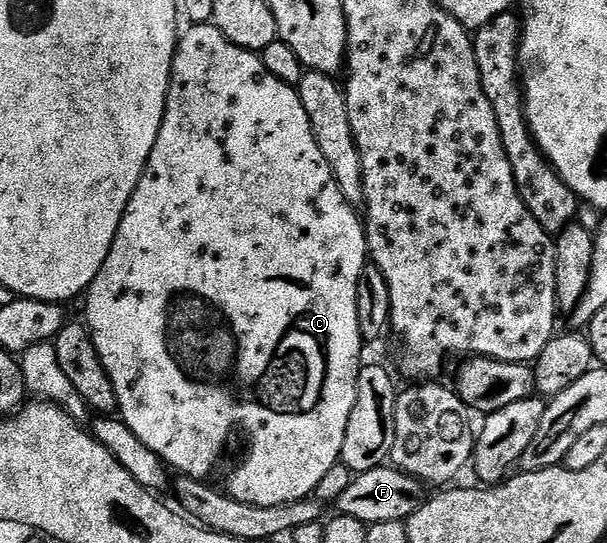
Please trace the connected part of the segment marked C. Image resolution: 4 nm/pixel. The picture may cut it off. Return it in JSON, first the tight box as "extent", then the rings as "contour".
{"extent":[84,22,368,506],"contour":[[[211,22],[211,23],[207,23],[207,24],[195,24],[195,25],[193,25],[193,26],[190,26],[190,27],[187,27],[187,29],[188,29],[188,30],[187,30],[187,32],[186,32],[186,29],[185,29],[185,31],[183,31],[183,32],[182,32],[182,33],[181,33],[181,36],[180,36],[180,39],[179,39],[179,42],[178,42],[178,47],[177,47],[177,48],[175,48],[175,49],[174,49],[174,65],[173,65],[173,66],[172,66],[172,70],[171,70],[171,71],[170,71],[170,89],[169,89],[169,90],[168,90],[168,94],[167,94],[167,95],[166,95],[166,113],[165,113],[165,114],[164,114],[164,118],[163,118],[163,119],[162,119],[162,125],[161,125],[161,126],[160,126],[160,134],[156,134],[156,146],[152,146],[152,154],[151,154],[151,155],[150,155],[150,157],[149,157],[149,158],[148,158],[148,162],[147,162],[147,163],[146,163],[146,169],[145,169],[145,170],[144,170],[144,174],[143,174],[143,175],[142,175],[142,177],[141,177],[141,178],[140,178],[140,182],[139,182],[139,183],[138,183],[138,185],[137,185],[137,186],[136,186],[136,190],[135,190],[135,191],[134,191],[134,193],[133,193],[133,194],[132,194],[132,198],[131,198],[131,199],[130,199],[130,201],[129,201],[129,202],[128,202],[128,210],[124,210],[124,218],[120,218],[120,230],[116,230],[116,238],[115,238],[115,239],[114,239],[114,241],[113,241],[113,242],[112,242],[112,250],[111,250],[111,251],[110,251],[110,253],[109,253],[109,254],[108,254],[108,258],[104,258],[104,266],[100,266],[100,270],[99,270],[99,271],[98,271],[98,273],[97,273],[97,274],[96,274],[96,278],[95,278],[95,279],[94,279],[94,280],[93,280],[93,281],[92,281],[92,283],[91,283],[91,284],[90,284],[90,287],[89,287],[89,288],[87,288],[87,289],[86,289],[86,291],[85,291],[85,293],[84,293],[84,301],[85,301],[85,300],[86,300],[86,317],[84,317],[84,323],[85,323],[85,325],[86,325],[86,327],[87,327],[87,328],[89,328],[89,329],[90,329],[90,337],[91,337],[91,338],[92,338],[92,342],[93,342],[93,343],[94,343],[94,345],[95,345],[95,346],[96,346],[96,354],[97,354],[97,355],[98,355],[98,357],[99,357],[99,358],[100,358],[100,362],[101,362],[101,363],[102,363],[102,365],[103,365],[103,366],[104,366],[104,370],[105,370],[105,371],[106,371],[106,373],[107,373],[107,374],[108,374],[108,378],[112,378],[112,386],[116,386],[116,398],[117,398],[117,399],[118,399],[118,412],[119,412],[119,413],[120,413],[120,419],[122,419],[122,421],[123,421],[123,422],[125,422],[125,423],[126,423],[126,425],[128,425],[128,427],[130,427],[130,429],[131,429],[131,430],[132,430],[132,434],[136,434],[136,438],[140,438],[140,442],[144,442],[144,446],[148,446],[148,450],[152,450],[152,451],[153,451],[153,452],[154,452],[154,453],[155,453],[155,454],[157,454],[157,455],[158,455],[158,457],[160,457],[160,458],[161,458],[161,459],[162,459],[162,462],[163,462],[163,464],[165,464],[165,465],[167,465],[167,466],[170,466],[170,465],[173,465],[173,464],[172,464],[172,463],[174,463],[174,464],[198,464],[198,466],[205,466],[205,464],[207,464],[207,463],[208,463],[208,462],[213,462],[213,461],[214,461],[214,456],[218,456],[218,448],[222,448],[222,440],[226,440],[226,432],[230,432],[230,428],[234,428],[234,424],[238,424],[238,428],[246,428],[246,432],[250,432],[250,437],[251,437],[251,438],[252,438],[252,442],[253,442],[253,444],[254,444],[254,448],[253,448],[253,450],[252,450],[252,451],[251,451],[251,452],[250,452],[250,460],[246,460],[246,464],[242,464],[242,472],[238,472],[238,476],[234,476],[234,489],[233,489],[233,490],[231,490],[231,492],[229,492],[229,493],[228,493],[228,495],[230,495],[230,496],[231,496],[231,497],[232,497],[232,498],[236,498],[236,499],[237,499],[237,500],[239,500],[239,501],[240,501],[240,502],[248,502],[248,506],[284,506],[284,505],[285,505],[285,504],[291,504],[291,503],[292,503],[292,502],[296,502],[296,501],[297,501],[297,500],[305,500],[305,499],[307,499],[307,498],[310,498],[310,497],[313,497],[313,496],[314,496],[314,491],[315,491],[315,490],[316,490],[316,486],[320,486],[320,481],[322,481],[322,479],[323,479],[323,478],[324,478],[324,474],[328,474],[328,470],[332,470],[332,466],[336,466],[336,465],[337,465],[337,464],[339,464],[339,463],[340,463],[340,461],[341,461],[341,458],[342,458],[342,447],[343,447],[343,446],[344,446],[344,430],[348,430],[348,418],[352,418],[352,406],[356,406],[356,382],[357,382],[357,381],[358,381],[358,371],[360,371],[360,369],[361,369],[361,368],[362,368],[362,367],[364,367],[364,360],[361,360],[361,356],[362,356],[362,347],[364,347],[364,341],[363,341],[363,338],[362,338],[362,335],[361,335],[361,334],[360,334],[360,322],[359,322],[359,321],[358,321],[358,319],[357,319],[357,318],[356,318],[356,286],[357,286],[357,285],[358,285],[358,283],[359,283],[359,282],[360,282],[360,274],[361,274],[361,273],[362,273],[362,271],[364,271],[364,269],[365,269],[365,268],[366,268],[366,265],[367,265],[367,263],[368,263],[368,249],[367,249],[367,246],[366,246],[366,229],[365,229],[365,227],[364,227],[364,220],[363,220],[363,217],[362,217],[362,216],[361,216],[361,215],[359,215],[359,213],[358,213],[358,216],[357,216],[357,214],[356,214],[356,213],[354,213],[354,212],[357,212],[357,211],[356,211],[356,208],[355,208],[355,205],[352,205],[352,204],[350,204],[350,203],[348,203],[348,202],[347,202],[347,200],[346,200],[346,199],[345,199],[345,198],[344,198],[344,194],[340,194],[340,186],[339,186],[339,185],[338,185],[338,183],[337,183],[337,182],[336,182],[336,178],[335,178],[335,177],[334,177],[334,175],[333,175],[333,174],[332,174],[332,166],[328,166],[328,161],[327,161],[327,160],[325,160],[325,159],[324,159],[324,154],[320,154],[320,146],[316,146],[316,134],[312,134],[312,122],[308,122],[308,114],[307,114],[307,112],[305,112],[305,110],[304,110],[304,102],[300,102],[300,98],[299,98],[299,97],[298,97],[298,90],[297,90],[297,87],[295,87],[295,85],[292,85],[292,84],[285,84],[285,83],[284,83],[284,82],[283,82],[283,80],[281,80],[281,79],[280,79],[280,78],[276,78],[276,77],[275,77],[275,76],[274,76],[274,75],[273,75],[273,74],[272,74],[272,70],[268,70],[268,66],[264,66],[264,62],[263,62],[263,61],[262,61],[262,58],[261,58],[261,55],[259,55],[259,53],[256,53],[256,52],[249,52],[249,51],[248,51],[248,50],[244,50],[244,49],[243,49],[243,48],[241,48],[241,47],[240,47],[240,46],[236,46],[236,45],[235,45],[235,44],[234,44],[234,43],[233,43],[233,42],[231,42],[231,40],[229,40],[229,39],[228,39],[228,38],[224,38],[224,34],[223,34],[223,33],[222,33],[222,31],[220,31],[220,29],[218,29],[218,27],[216,27],[216,25],[214,25],[214,23],[212,23],[212,22]]]}

